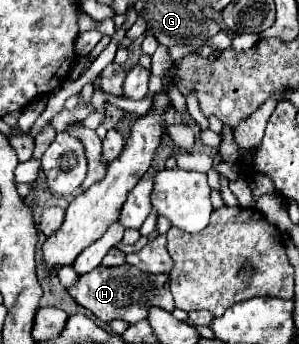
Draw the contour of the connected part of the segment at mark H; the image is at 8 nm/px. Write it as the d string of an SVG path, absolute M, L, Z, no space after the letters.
M97 267L91 273L79 277L79 283L69 289L71 297L85 309L89 309L95 317L109 323L113 319L123 319L127 323L137 323L147 319L151 307L163 307L165 311L173 311L173 295L169 289L169 273L143 273L137 267Z

